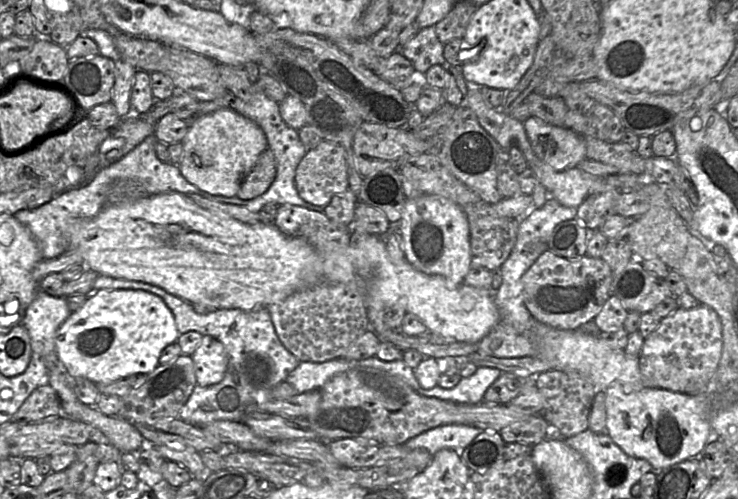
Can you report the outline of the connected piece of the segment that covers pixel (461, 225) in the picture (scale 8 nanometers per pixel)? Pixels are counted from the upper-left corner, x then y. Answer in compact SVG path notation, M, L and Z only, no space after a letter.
M433 194L406 199L398 230L403 238L406 261L416 270L428 275L443 276L457 285L464 283L471 268L470 228L466 213L458 204Z

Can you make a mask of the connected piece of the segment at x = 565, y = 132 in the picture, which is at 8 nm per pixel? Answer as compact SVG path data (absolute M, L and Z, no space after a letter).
M530 116L523 123L536 156L555 170L575 168L586 159L584 136L535 116Z

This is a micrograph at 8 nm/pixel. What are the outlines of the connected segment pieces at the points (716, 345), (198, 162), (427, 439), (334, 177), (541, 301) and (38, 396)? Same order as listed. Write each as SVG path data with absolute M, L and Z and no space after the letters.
M704 304L691 309L678 307L644 339L638 357L642 385L685 394L705 393L721 353L722 325L716 311Z
M229 108L192 118L182 140L183 154L178 168L183 177L200 190L234 197L260 154L268 148L266 136L253 120Z
M446 424L423 432L404 445L409 449L427 449L432 455L443 448L462 452L482 432L482 429L469 425Z
M328 141L308 150L295 173L298 195L310 204L327 206L334 196L345 192L349 188L346 155L344 147Z
M547 249L523 276L525 305L536 322L556 329L578 329L592 321L613 295L613 270L601 257L567 259Z
M49 385L37 387L11 417L12 422L32 423L62 416L61 405L55 390Z

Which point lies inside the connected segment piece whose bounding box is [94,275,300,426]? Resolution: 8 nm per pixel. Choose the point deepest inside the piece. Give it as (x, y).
(257, 360)

